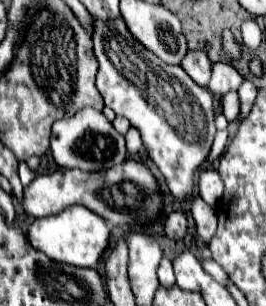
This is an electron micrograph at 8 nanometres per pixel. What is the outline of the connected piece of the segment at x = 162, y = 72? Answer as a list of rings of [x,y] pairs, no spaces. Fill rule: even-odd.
[[[93,16],[93,52],[99,62],[97,90],[105,106],[117,116],[125,116],[139,130],[149,158],[161,170],[171,194],[177,200],[189,200],[195,194],[195,178],[207,162],[213,136],[213,98],[207,88],[195,84],[181,66],[169,66],[133,38],[125,20],[101,20]]]

